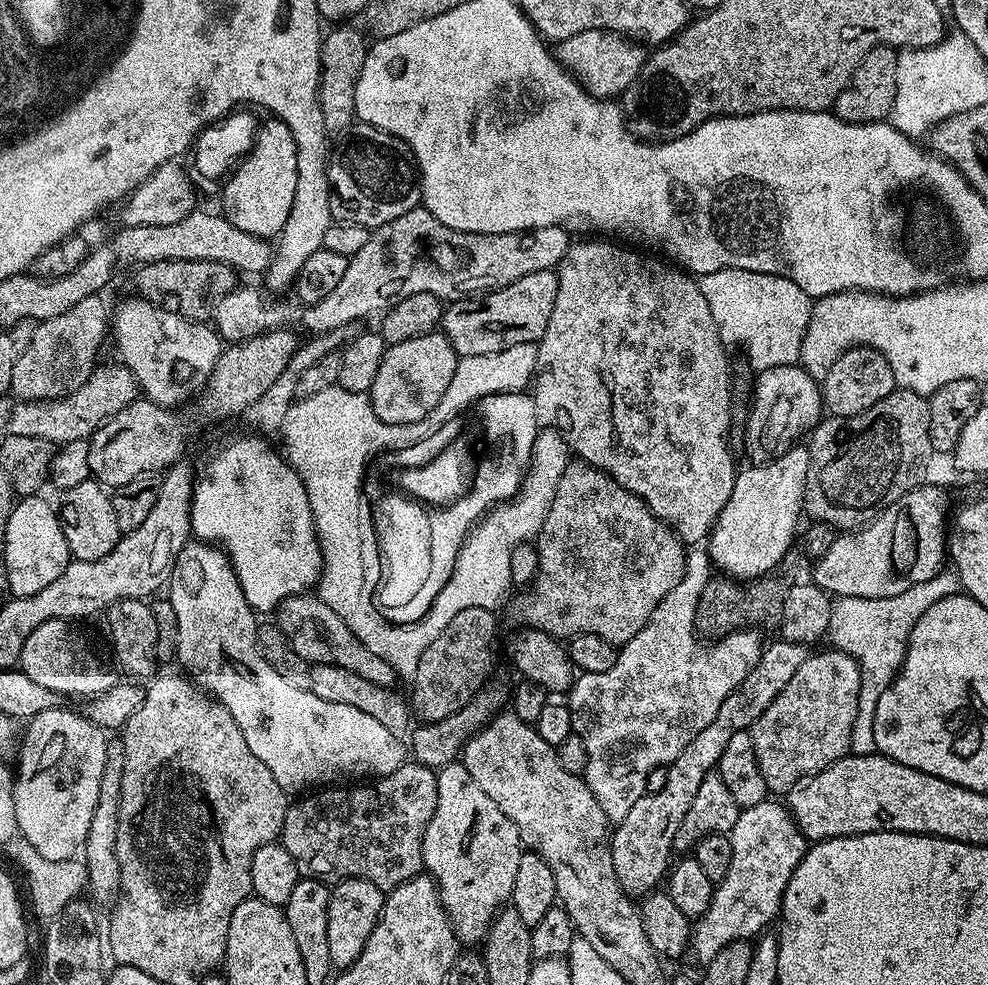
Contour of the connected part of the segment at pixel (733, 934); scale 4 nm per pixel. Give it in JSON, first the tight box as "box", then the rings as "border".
{"box":[690,798,810,965],"border":[[[769,798],[758,802],[758,806],[743,809],[738,822],[734,822],[730,870],[713,887],[710,906],[690,932],[690,952],[700,959],[701,965],[709,964],[714,954],[730,942],[759,937],[767,929],[764,927],[780,915],[780,899],[810,844],[792,821],[792,813],[774,800]]]}

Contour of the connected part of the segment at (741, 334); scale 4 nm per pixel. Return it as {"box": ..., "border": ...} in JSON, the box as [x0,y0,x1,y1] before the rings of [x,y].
{"box":[698,268,813,372],"border":[[[723,268],[699,277],[698,283],[702,298],[706,298],[706,303],[710,305],[710,314],[714,314],[714,322],[720,331],[720,341],[725,346],[732,347],[733,344],[734,347],[741,348],[752,370],[761,372],[770,366],[790,366],[799,361],[802,338],[810,322],[813,301],[799,286],[794,286],[790,278],[741,268]]]}

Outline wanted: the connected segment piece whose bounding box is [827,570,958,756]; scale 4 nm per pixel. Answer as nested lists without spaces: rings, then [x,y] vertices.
[[[942,570],[934,578],[926,582],[918,582],[918,586],[910,586],[910,590],[902,590],[902,594],[890,598],[866,598],[865,596],[838,596],[833,599],[830,610],[830,626],[827,639],[832,640],[831,647],[838,652],[850,654],[860,667],[860,689],[858,690],[858,710],[854,718],[854,726],[850,734],[849,753],[854,756],[870,756],[876,752],[874,742],[874,710],[878,710],[878,698],[886,694],[893,680],[900,674],[904,665],[904,655],[908,649],[908,639],[922,614],[930,606],[943,599],[944,596],[954,596],[958,592],[958,577],[955,571]]]

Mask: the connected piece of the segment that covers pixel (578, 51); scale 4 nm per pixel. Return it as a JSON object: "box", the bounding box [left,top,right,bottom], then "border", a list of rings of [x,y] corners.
{"box":[555,30,646,98],"border":[[[582,30],[570,38],[559,41],[555,45],[556,61],[592,96],[601,98],[620,98],[624,91],[638,78],[646,59],[646,48],[618,32],[598,30]]]}

